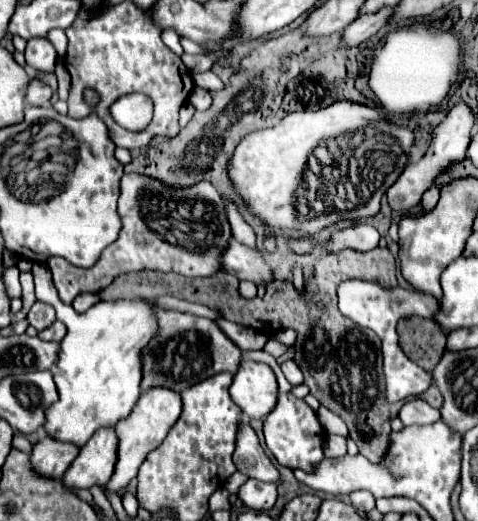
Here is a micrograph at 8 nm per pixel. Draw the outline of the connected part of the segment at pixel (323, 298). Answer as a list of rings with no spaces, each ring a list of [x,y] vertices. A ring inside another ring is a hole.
[[[375,247],[371,251],[339,251],[339,255],[327,255],[325,263],[319,271],[313,273],[313,277],[309,279],[309,283],[305,285],[303,293],[299,293],[293,283],[271,283],[267,287],[267,293],[263,299],[253,297],[253,299],[243,299],[239,295],[239,281],[233,275],[221,273],[219,275],[211,275],[207,279],[187,279],[179,273],[161,273],[161,271],[139,271],[139,273],[123,273],[119,275],[107,289],[103,289],[99,295],[105,301],[115,301],[115,299],[135,299],[135,297],[145,297],[145,299],[153,299],[159,295],[173,295],[191,303],[199,303],[205,305],[209,309],[215,309],[217,313],[221,313],[221,317],[235,321],[239,325],[245,327],[253,327],[259,333],[273,333],[279,329],[295,329],[297,331],[297,339],[295,339],[295,363],[299,365],[299,369],[305,375],[305,385],[309,385],[311,395],[315,395],[321,405],[325,405],[327,409],[331,409],[333,413],[337,413],[349,427],[349,437],[357,443],[359,451],[373,463],[379,463],[381,457],[387,451],[389,445],[389,421],[393,417],[397,417],[403,401],[399,403],[387,403],[383,391],[385,391],[385,379],[383,379],[383,355],[381,355],[381,341],[375,333],[369,331],[369,335],[355,335],[355,325],[351,325],[351,319],[343,317],[337,309],[337,285],[345,279],[381,279],[381,277],[395,277],[397,267],[395,267],[395,257],[391,255],[391,251],[387,247]]]

